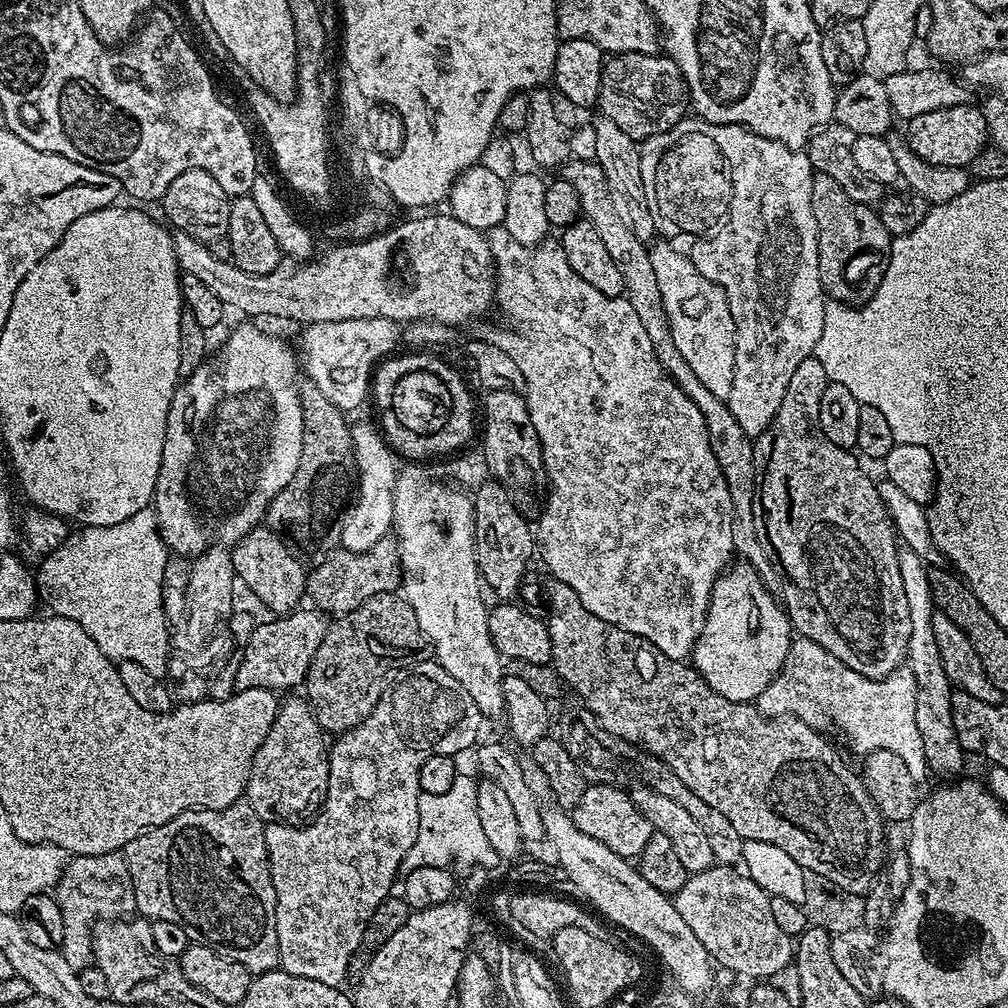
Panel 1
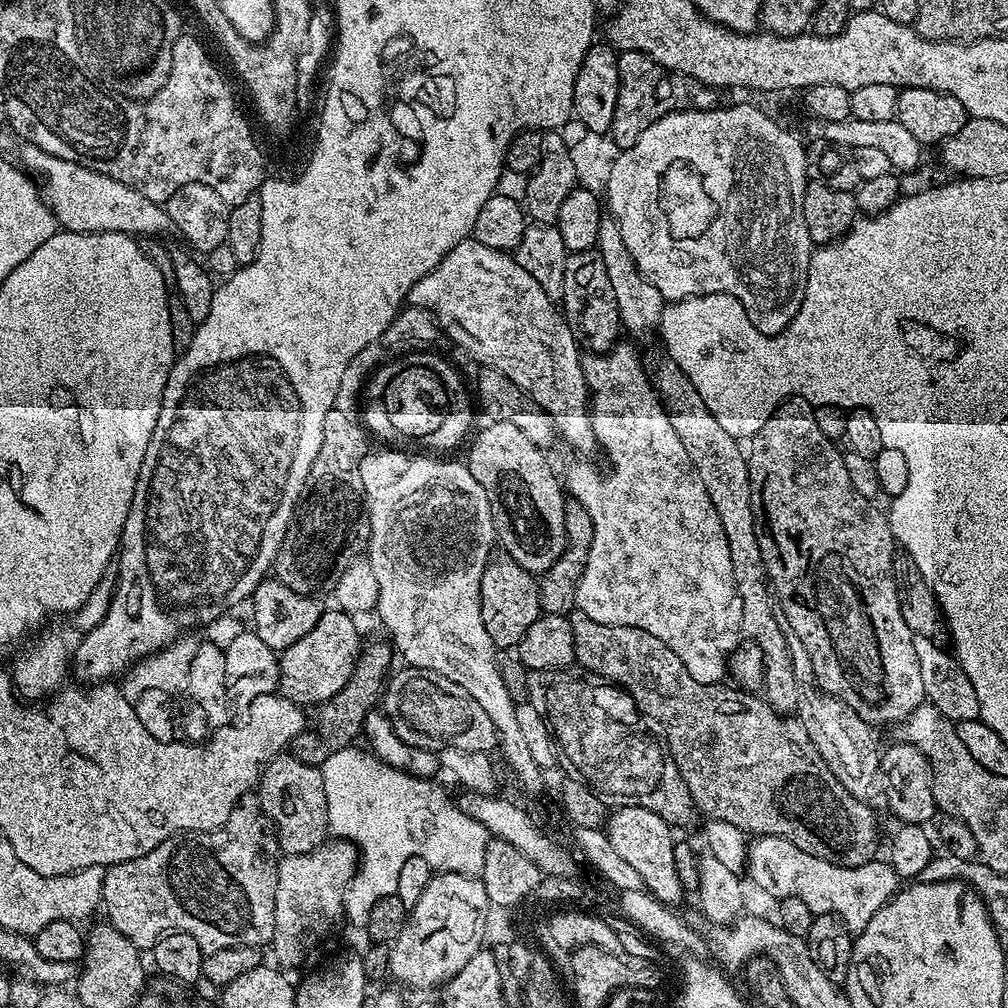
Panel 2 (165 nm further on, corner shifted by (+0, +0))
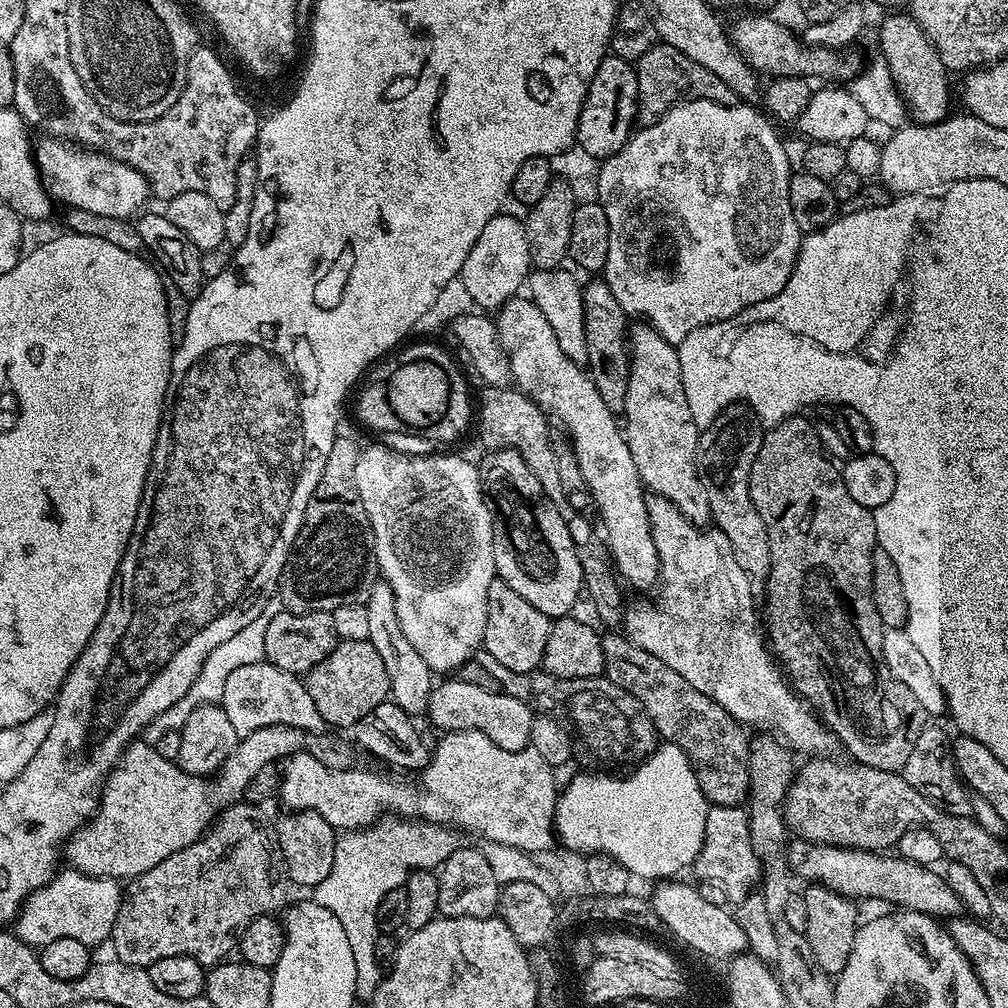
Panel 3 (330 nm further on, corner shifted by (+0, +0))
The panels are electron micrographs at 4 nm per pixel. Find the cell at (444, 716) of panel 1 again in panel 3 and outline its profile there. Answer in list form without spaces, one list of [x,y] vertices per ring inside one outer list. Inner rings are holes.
[[[448,678],[445,684],[437,683],[428,696],[426,716],[433,729],[441,733],[456,732],[462,728],[477,728],[490,742],[502,746],[502,750],[522,750],[530,745],[530,726],[534,712],[518,698],[512,698],[501,690],[492,691],[480,685],[471,685],[457,678]]]

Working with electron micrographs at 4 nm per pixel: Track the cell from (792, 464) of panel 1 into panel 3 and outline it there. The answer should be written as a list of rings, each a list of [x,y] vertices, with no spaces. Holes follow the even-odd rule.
[[[800,414],[785,416],[780,424],[775,424],[765,431],[764,441],[754,458],[754,466],[750,470],[750,498],[754,502],[758,514],[762,514],[762,522],[766,522],[766,530],[770,534],[772,573],[768,576],[766,603],[762,608],[763,619],[764,616],[768,619],[766,636],[783,675],[790,681],[796,695],[807,701],[813,709],[821,708],[821,711],[818,712],[820,720],[842,745],[843,751],[845,748],[853,756],[849,757],[856,764],[865,764],[874,770],[900,772],[906,766],[906,758],[910,758],[910,750],[914,750],[914,742],[918,742],[918,734],[922,734],[930,717],[927,712],[922,710],[918,698],[914,698],[914,694],[910,694],[910,690],[906,690],[906,686],[902,686],[902,682],[898,682],[898,678],[894,678],[890,674],[890,670],[883,660],[882,638],[885,627],[880,620],[872,597],[872,556],[878,551],[874,512],[873,509],[866,506],[858,506],[858,502],[854,502],[854,498],[850,498],[850,490],[846,490],[844,473],[833,463],[823,445],[820,444],[815,423],[811,419],[803,420],[802,417],[803,415]]]

